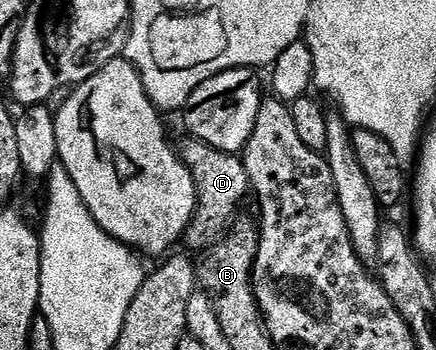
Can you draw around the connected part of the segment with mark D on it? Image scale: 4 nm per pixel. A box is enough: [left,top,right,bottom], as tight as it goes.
[179,137,251,253]

